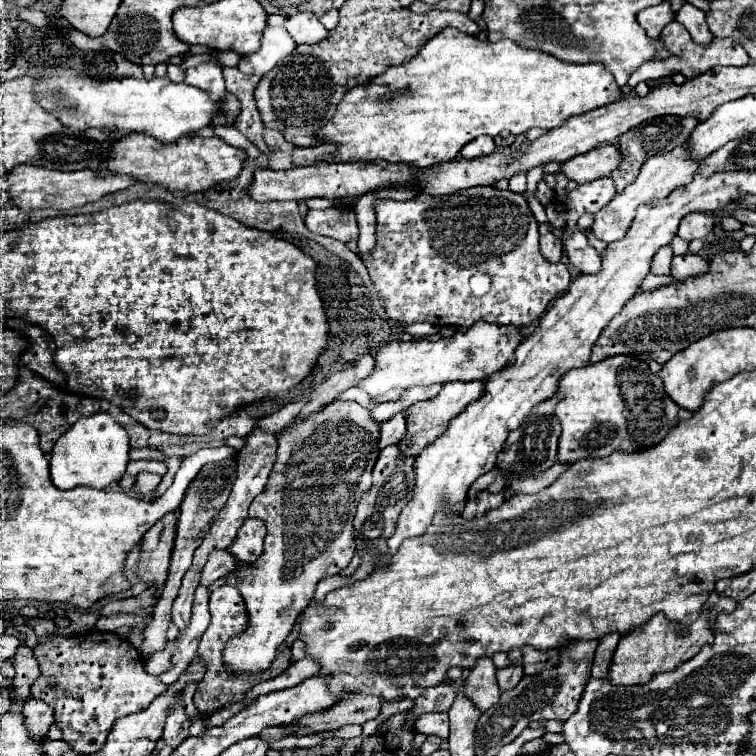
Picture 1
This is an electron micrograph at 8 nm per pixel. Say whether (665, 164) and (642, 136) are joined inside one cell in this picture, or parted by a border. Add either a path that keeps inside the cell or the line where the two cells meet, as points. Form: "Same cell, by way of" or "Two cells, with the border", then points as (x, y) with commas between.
Two cells, with the border (616, 194), (623, 192), (629, 184), (635, 181), (643, 164), (649, 158), (665, 154), (665, 152), (687, 143)

